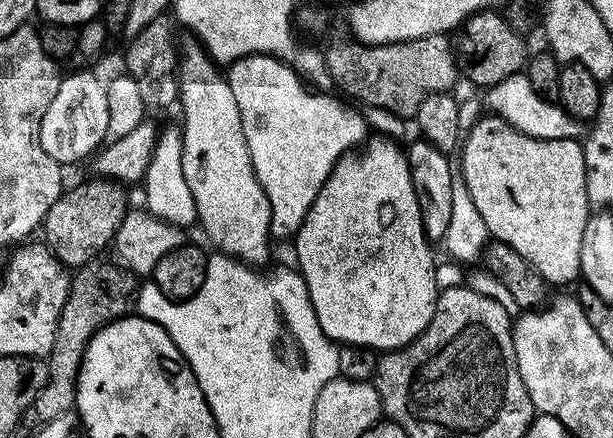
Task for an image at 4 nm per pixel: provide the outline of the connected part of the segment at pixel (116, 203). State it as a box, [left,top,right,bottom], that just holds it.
[42,177,128,269]

